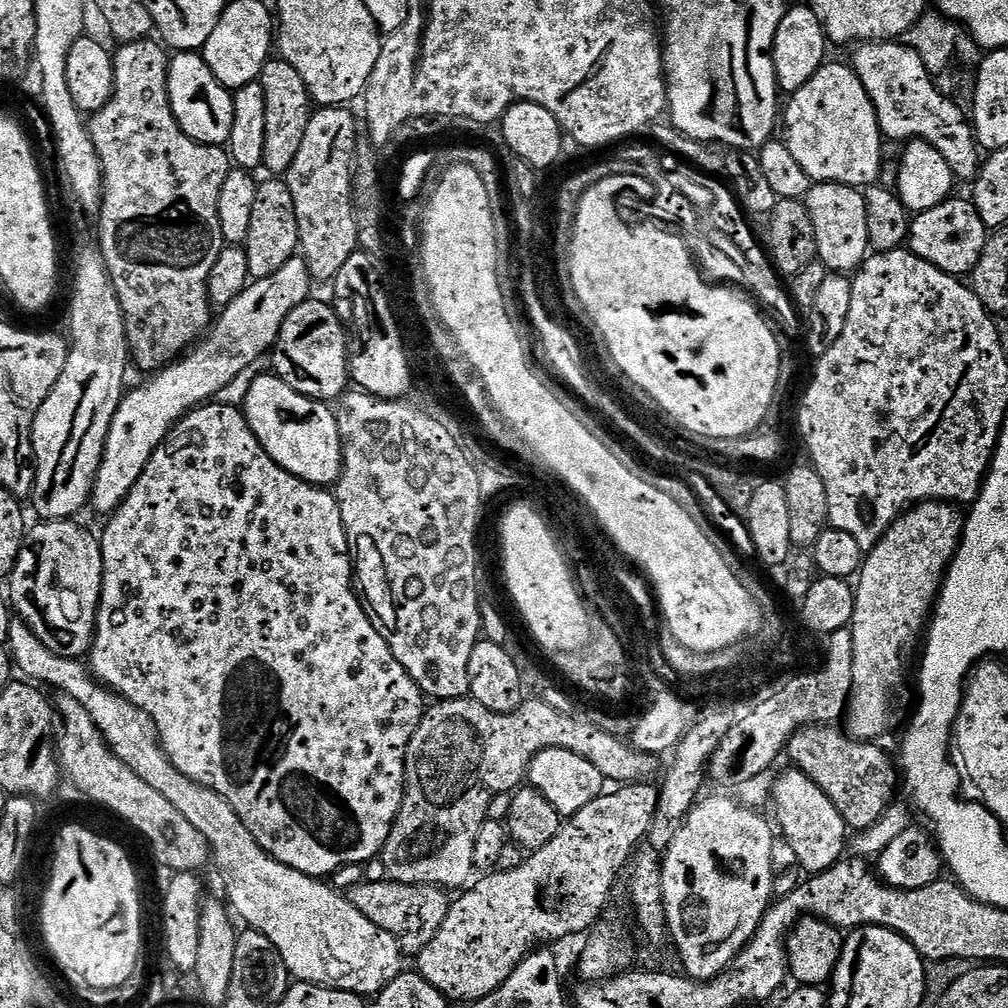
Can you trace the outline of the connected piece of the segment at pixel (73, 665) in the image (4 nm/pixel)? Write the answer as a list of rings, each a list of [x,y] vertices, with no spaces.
[[[23,622],[9,623],[6,644],[15,667],[17,664],[29,676],[29,681],[41,680],[77,700],[82,706],[80,708],[96,723],[97,730],[103,733],[113,755],[128,764],[138,778],[160,792],[198,832],[210,853],[211,866],[216,867],[227,907],[233,913],[236,911],[251,931],[264,937],[274,949],[279,963],[281,960],[288,967],[289,974],[296,976],[292,978],[305,984],[337,988],[340,992],[380,992],[386,980],[384,971],[388,964],[384,959],[388,952],[384,949],[385,937],[379,928],[362,918],[362,914],[358,914],[358,910],[354,910],[347,899],[337,895],[327,883],[324,885],[319,879],[287,868],[263,852],[242,827],[234,809],[212,789],[195,784],[176,771],[157,737],[150,734],[141,713],[123,696],[97,686],[86,672],[84,677],[77,659],[61,656],[42,646]]]

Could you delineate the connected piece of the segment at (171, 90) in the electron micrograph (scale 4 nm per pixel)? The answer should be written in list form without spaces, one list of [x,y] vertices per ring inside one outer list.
[[[180,50],[176,56],[167,61],[168,72],[168,107],[169,115],[178,129],[194,142],[220,146],[229,139],[233,113],[224,107],[229,107],[230,92],[223,84],[218,83],[212,71],[206,66],[204,59],[192,50]]]

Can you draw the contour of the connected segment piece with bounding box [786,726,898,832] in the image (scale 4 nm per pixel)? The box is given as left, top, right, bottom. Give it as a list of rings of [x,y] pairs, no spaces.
[[[809,726],[801,728],[789,737],[786,754],[789,754],[794,767],[799,773],[813,782],[819,790],[834,804],[847,827],[859,832],[870,827],[884,813],[893,799],[892,790],[895,780],[894,770],[885,752],[878,748],[878,744],[871,741],[857,741],[845,733],[838,733],[834,728],[824,726]]]

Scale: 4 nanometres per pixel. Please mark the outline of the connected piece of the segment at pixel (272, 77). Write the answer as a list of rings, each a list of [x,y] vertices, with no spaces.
[[[281,58],[269,59],[261,69],[260,83],[264,90],[266,102],[267,130],[264,132],[264,158],[263,167],[268,168],[271,175],[282,176],[288,171],[299,147],[305,137],[305,129],[299,127],[306,122],[303,112],[310,97],[302,82],[301,75]]]

